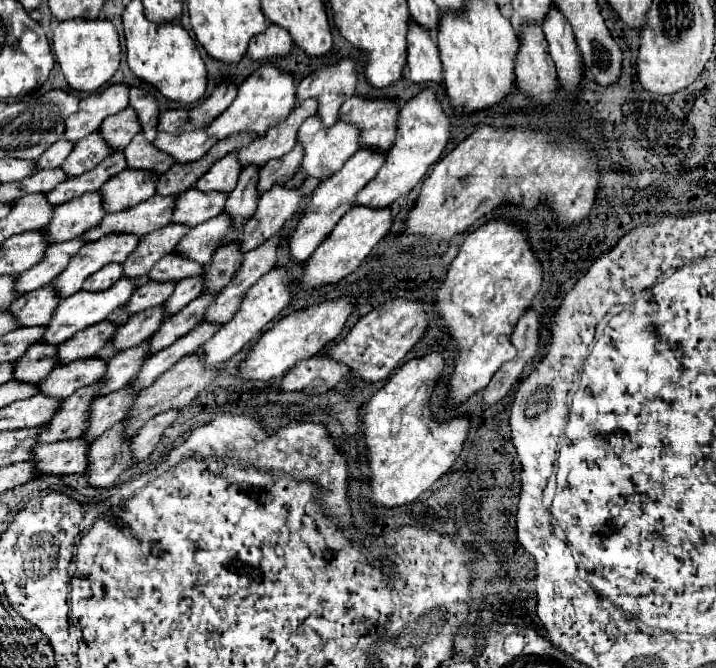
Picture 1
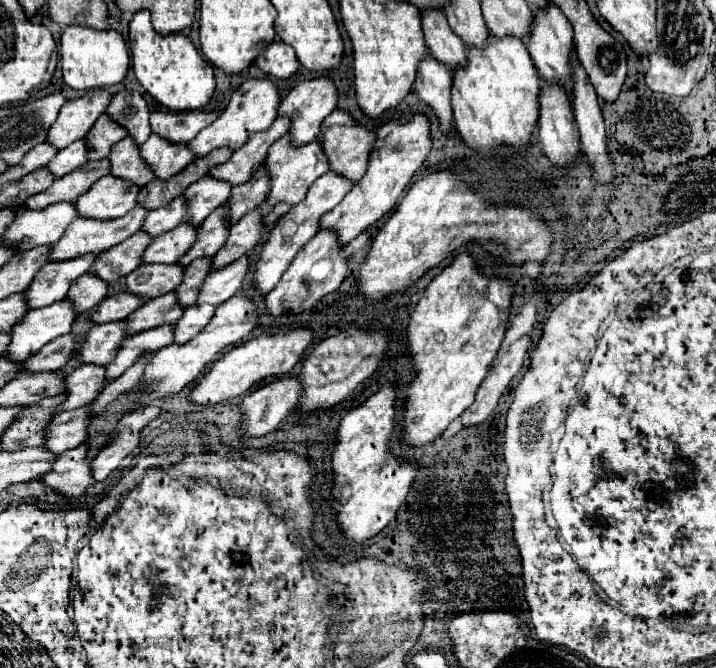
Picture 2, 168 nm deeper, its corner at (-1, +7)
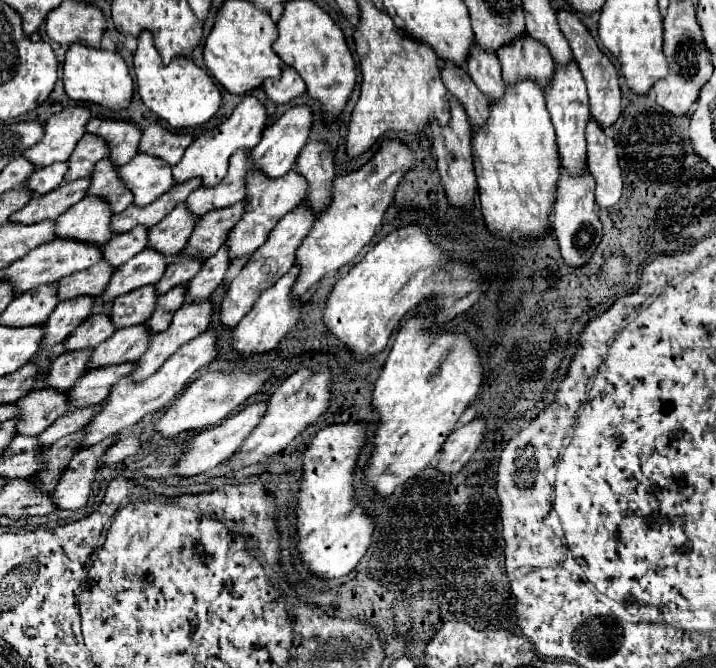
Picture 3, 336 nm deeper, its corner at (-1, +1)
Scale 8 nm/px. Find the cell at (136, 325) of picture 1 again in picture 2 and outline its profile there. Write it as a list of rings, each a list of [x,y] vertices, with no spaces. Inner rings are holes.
[[[127,320],[93,326],[91,332],[87,334],[87,340],[79,346],[79,360],[85,364],[87,362],[97,362],[97,364],[113,362],[121,342],[127,338],[125,324]]]

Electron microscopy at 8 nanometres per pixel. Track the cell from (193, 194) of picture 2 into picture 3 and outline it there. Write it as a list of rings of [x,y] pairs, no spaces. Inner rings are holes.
[[[179,204],[161,224],[155,224],[149,228],[149,248],[161,252],[163,256],[175,256],[183,250],[185,242],[189,240],[193,232],[193,224],[197,222],[195,216],[185,208],[185,204]]]

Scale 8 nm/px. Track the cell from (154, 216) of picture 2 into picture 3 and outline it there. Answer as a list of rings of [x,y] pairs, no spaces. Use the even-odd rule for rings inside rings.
[[[137,226],[125,234],[115,234],[109,240],[109,244],[101,248],[101,252],[103,252],[103,260],[111,268],[119,268],[127,260],[131,260],[135,254],[139,254],[145,246],[147,246],[147,230],[143,226]]]

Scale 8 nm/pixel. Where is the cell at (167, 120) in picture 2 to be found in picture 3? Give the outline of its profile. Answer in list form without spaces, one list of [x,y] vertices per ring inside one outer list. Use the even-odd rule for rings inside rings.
[[[151,124],[151,126],[143,128],[139,152],[161,158],[169,166],[175,166],[183,158],[191,140],[193,138],[189,134],[173,134],[159,124]]]

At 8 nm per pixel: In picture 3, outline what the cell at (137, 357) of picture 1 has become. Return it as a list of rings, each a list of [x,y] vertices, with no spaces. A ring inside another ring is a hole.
[[[41,388],[35,392],[25,394],[21,400],[17,400],[17,434],[23,436],[37,436],[49,424],[53,424],[59,416],[63,416],[71,404],[65,400],[67,396],[59,390]]]

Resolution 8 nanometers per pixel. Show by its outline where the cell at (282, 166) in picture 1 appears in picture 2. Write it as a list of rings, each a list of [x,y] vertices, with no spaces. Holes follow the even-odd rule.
[[[259,166],[257,174],[249,182],[235,186],[231,192],[229,210],[233,210],[233,214],[229,214],[229,216],[233,218],[233,222],[237,222],[243,214],[251,212],[253,208],[261,206],[267,198],[267,192],[269,192],[269,176],[265,174],[265,168]]]

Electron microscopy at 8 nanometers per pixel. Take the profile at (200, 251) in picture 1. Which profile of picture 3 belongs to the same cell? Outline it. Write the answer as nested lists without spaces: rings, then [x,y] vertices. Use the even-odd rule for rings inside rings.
[[[145,248],[143,252],[139,252],[113,272],[109,284],[105,286],[105,292],[101,294],[101,300],[111,302],[117,296],[137,290],[145,284],[155,284],[163,276],[165,268],[167,268],[167,258],[151,248]]]

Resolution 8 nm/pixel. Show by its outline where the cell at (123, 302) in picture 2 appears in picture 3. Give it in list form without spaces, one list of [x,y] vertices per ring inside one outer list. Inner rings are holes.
[[[91,316],[81,322],[65,340],[65,350],[81,350],[81,348],[95,348],[97,344],[105,342],[115,332],[109,316]]]

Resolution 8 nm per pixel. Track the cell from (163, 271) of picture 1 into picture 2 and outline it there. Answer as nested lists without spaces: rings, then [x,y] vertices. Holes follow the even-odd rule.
[[[141,264],[127,276],[127,290],[151,300],[175,290],[177,282],[181,282],[181,274],[185,274],[185,266],[181,264]]]

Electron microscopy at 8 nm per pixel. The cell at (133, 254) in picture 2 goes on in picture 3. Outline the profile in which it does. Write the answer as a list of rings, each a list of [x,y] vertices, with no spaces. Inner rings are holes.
[[[101,260],[93,268],[85,272],[75,272],[73,276],[65,276],[57,282],[57,296],[59,300],[71,300],[77,296],[99,296],[109,282],[113,270]]]

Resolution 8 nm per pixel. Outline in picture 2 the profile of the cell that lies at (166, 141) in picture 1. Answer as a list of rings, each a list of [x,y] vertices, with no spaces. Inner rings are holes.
[[[155,134],[149,136],[145,144],[139,146],[143,160],[151,166],[157,178],[165,180],[175,174],[179,174],[187,164],[195,160],[195,154],[185,146],[177,146],[171,142],[165,142],[165,138],[157,138]]]

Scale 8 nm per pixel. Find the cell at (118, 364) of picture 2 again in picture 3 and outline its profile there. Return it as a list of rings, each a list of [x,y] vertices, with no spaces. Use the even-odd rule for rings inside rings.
[[[119,364],[119,366],[105,366],[105,368],[95,368],[89,370],[85,376],[81,376],[81,380],[77,380],[77,384],[73,384],[73,388],[69,388],[69,402],[75,408],[89,408],[95,406],[99,402],[103,402],[111,390],[111,386],[129,376],[129,372],[133,372],[135,364]]]

